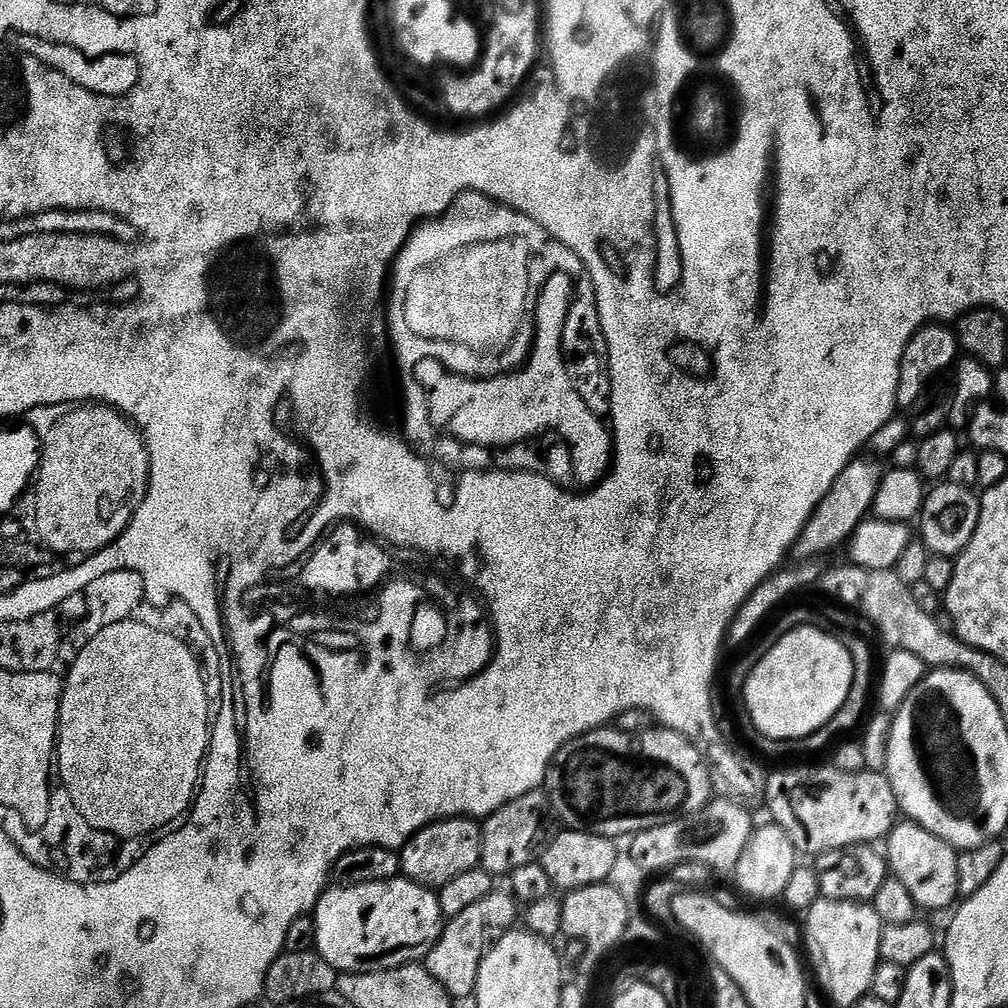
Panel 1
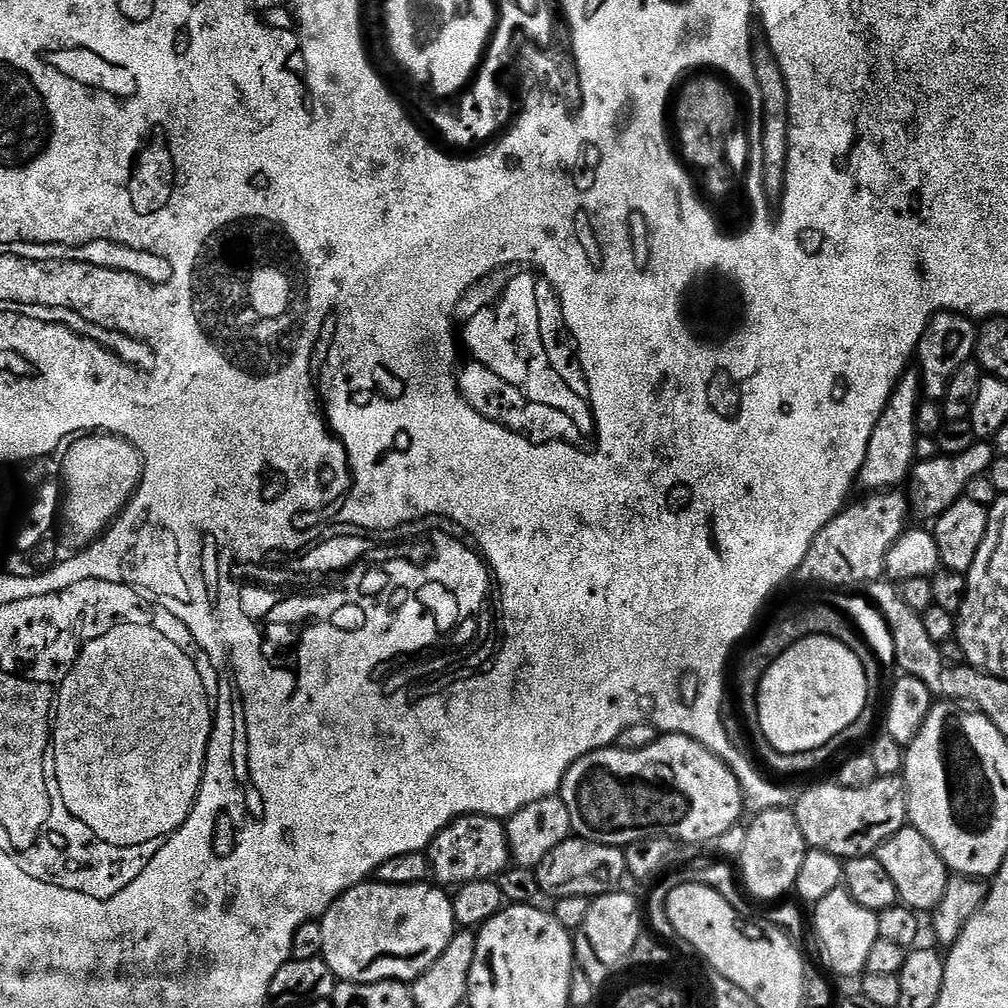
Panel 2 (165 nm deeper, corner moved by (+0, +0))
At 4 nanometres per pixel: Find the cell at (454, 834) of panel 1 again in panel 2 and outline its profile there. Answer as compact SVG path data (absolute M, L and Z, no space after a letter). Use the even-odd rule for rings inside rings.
M459 816L434 837L426 849L430 876L437 885L459 886L475 880L496 880L510 868L508 830L503 819L494 816Z

